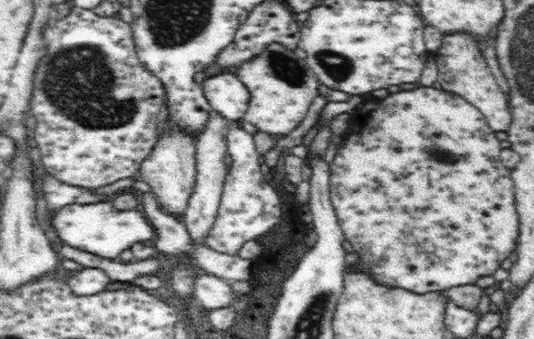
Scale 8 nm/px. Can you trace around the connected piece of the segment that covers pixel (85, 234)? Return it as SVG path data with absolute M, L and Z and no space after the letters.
M112 202L69 204L55 212L51 224L63 244L79 249L97 258L120 262L119 254L135 242L147 242L156 234L154 226L137 210L116 209Z

